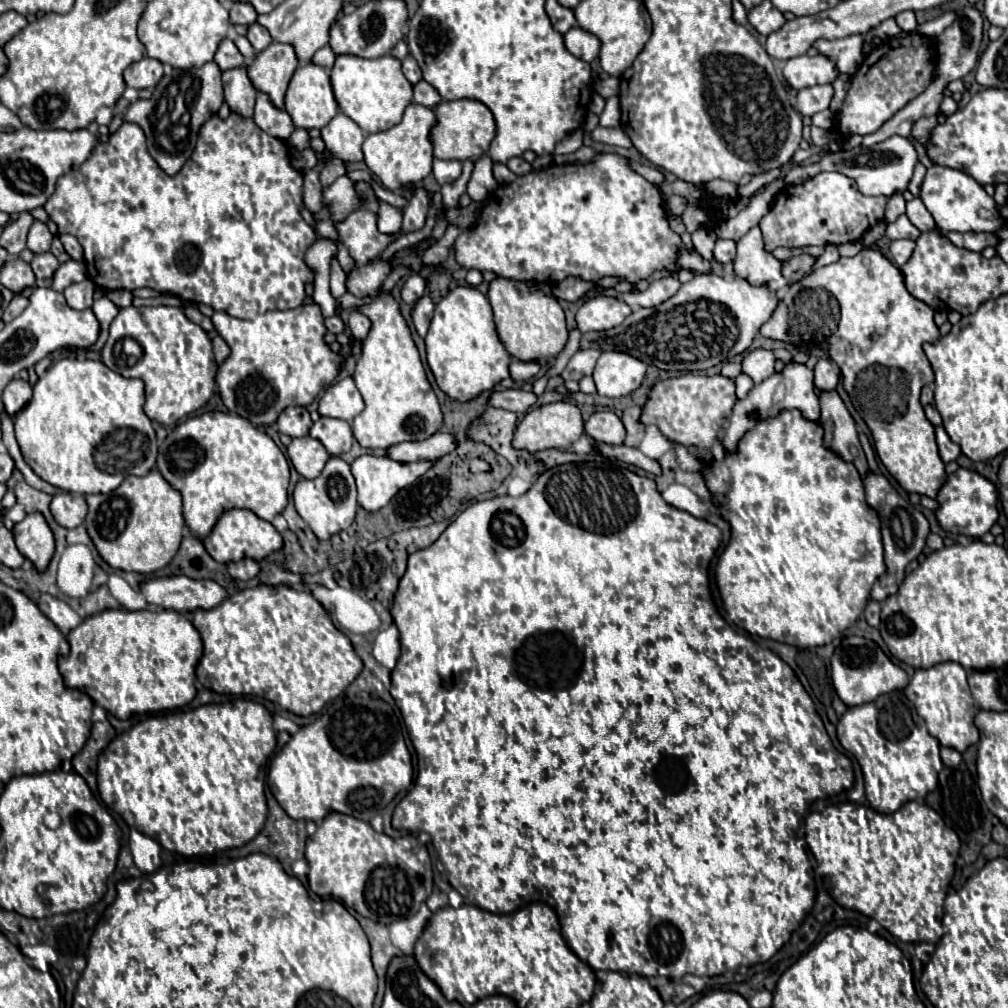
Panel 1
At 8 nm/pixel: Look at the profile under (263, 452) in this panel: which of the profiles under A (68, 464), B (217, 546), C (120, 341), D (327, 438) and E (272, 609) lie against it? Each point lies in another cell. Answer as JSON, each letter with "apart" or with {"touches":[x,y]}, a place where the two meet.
{"A":{"touches":[156,454]},"B":{"touches":[232,509]},"C":{"touches":[181,420]},"D":"apart","E":"apart"}

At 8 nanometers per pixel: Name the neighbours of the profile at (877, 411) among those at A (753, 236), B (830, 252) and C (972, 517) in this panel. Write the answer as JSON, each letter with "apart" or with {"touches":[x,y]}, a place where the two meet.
{"A":{"touches":[787,291]},"B":{"touches":[826,265]},"C":{"touches":[941,486]}}

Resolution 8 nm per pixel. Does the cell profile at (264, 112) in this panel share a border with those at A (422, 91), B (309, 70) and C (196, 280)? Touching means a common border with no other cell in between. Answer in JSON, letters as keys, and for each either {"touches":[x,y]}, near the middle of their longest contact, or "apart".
{"A":"apart","B":{"touches":[290,118]},"C":{"touches":[265,132]}}

